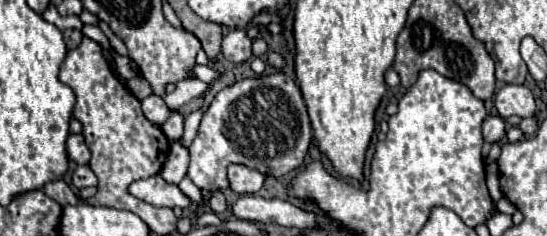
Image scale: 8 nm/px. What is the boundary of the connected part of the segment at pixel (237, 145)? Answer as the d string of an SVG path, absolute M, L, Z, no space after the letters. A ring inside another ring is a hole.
M280 70L268 76L244 78L220 90L204 112L198 134L190 144L188 178L208 192L230 188L226 178L230 164L242 164L264 176L282 178L302 166L310 142L312 128L294 78Z

